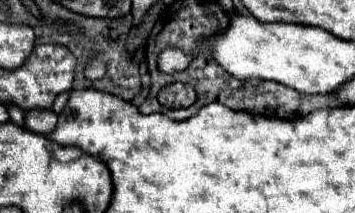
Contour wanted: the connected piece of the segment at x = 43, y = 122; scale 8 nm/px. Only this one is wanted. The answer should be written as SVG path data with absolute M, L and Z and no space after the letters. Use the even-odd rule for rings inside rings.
M33 109L26 111L24 127L28 130L48 135L56 127L58 115L51 109Z

